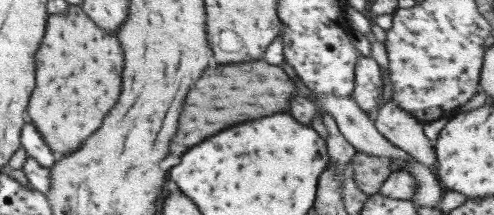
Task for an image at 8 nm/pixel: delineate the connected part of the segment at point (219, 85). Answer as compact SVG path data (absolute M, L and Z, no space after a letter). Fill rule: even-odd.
M244 62L244 64L222 64L216 68L206 68L202 78L198 78L194 88L186 96L186 102L180 114L180 124L178 124L176 136L172 138L170 154L180 156L190 146L200 144L204 138L236 122L270 116L274 112L286 112L288 102L294 94L297 95L296 84L280 65Z

